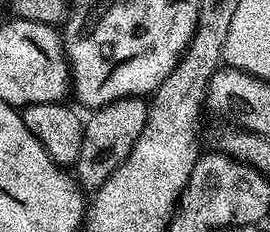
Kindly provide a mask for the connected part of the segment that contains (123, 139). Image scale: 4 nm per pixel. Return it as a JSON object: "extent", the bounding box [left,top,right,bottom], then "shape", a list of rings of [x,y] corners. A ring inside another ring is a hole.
{"extent":[74,97,149,190],"shape":[[[124,97],[97,108],[85,120],[82,148],[74,166],[75,174],[85,190],[100,189],[133,150],[148,118],[149,104],[145,98]]]}

